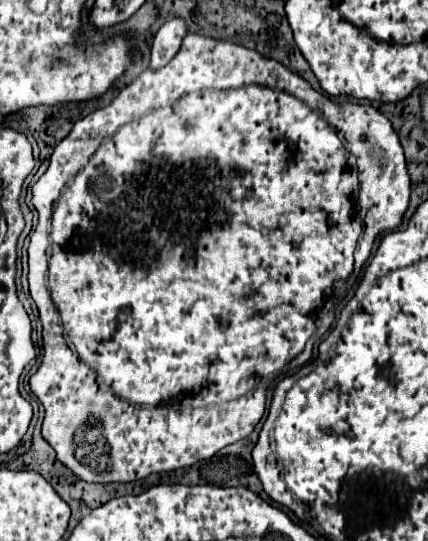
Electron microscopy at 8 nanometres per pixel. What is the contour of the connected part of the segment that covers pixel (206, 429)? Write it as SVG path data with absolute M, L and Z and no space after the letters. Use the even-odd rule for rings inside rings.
M189 33L189 35L185 35L185 39L183 39L183 45L181 45L181 49L179 49L179 53L177 53L177 55L175 55L175 57L173 57L173 59L171 59L171 61L169 61L169 63L167 63L167 65L165 65L165 67L163 67L163 69L159 69L159 71L143 71L143 73L141 73L141 75L139 75L139 77L137 77L137 79L135 79L135 81L133 81L133 83L131 83L131 85L127 85L127 87L125 87L125 89L121 89L121 93L119 93L119 95L117 95L117 97L115 97L115 99L113 99L113 101L111 101L111 103L109 103L109 105L107 105L107 107L101 107L101 109L99 109L99 111L93 111L93 113L91 113L91 115L87 115L87 117L85 117L85 119L79 119L79 121L77 121L77 123L75 123L75 125L73 125L73 129L71 129L71 133L69 133L69 135L67 135L67 137L65 137L65 139L63 139L63 141L61 141L61 143L59 143L59 145L57 145L57 147L55 147L55 151L53 151L53 155L51 155L51 163L49 163L49 169L47 169L47 171L45 171L45 173L43 173L43 175L41 175L41 177L39 177L39 181L37 181L37 183L35 183L35 185L33 185L33 199L31 199L31 201L33 201L33 205L35 205L35 209L37 209L37 217L39 217L39 221L37 221L37 229L35 229L35 233L33 233L33 235L31 235L31 245L29 245L29 291L31 291L31 297L33 297L33 301L35 301L35 305L37 305L37 309L39 309L39 321L41 321L41 327L43 327L43 361L41 361L41 365L39 365L39 369L37 369L37 373L35 373L35 375L31 375L31 381L29 381L29 385L31 385L31 391L33 391L33 393L35 393L35 395L37 395L37 399L39 399L39 401L41 401L41 403L43 403L43 407L45 407L45 419L43 419L43 437L45 437L45 441L47 441L47 443L49 443L49 445L51 445L51 447L53 447L53 449L55 449L55 453L57 453L57 459L59 459L59 461L61 461L61 463L63 463L63 465L67 465L67 467L69 467L69 469L71 469L71 471L73 471L73 473L75 473L75 475L77 475L77 477L81 477L81 479L83 479L83 481L89 481L89 483L113 483L113 481L137 481L137 479L145 479L145 477L147 477L147 475L151 475L151 473L163 473L163 471L175 471L175 469L181 469L181 467L189 467L189 465L193 465L193 463L197 463L197 461L203 461L203 459L211 459L211 457L213 457L213 455L215 455L215 453L217 453L217 451L219 451L219 449L223 449L223 447L227 447L227 445L231 445L231 443L235 443L235 441L239 441L239 439L245 439L245 437L249 437L249 435L251 435L251 433L253 433L253 429L255 429L255 425L257 425L257 423L259 423L259 421L261 421L261 417L263 417L263 413L265 413L265 393L266 393L266 390L265 390L265 389L262 389L262 388L261 388L261 389L260 389L260 390L259 390L259 391L257 391L257 392L258 392L258 395L255 395L255 393L253 393L253 391L255 391L255 389L257 389L257 381L259 381L259 379L265 379L265 377L269 377L269 375L271 375L271 373L275 373L275 371L279 371L279 369L283 369L283 367L285 367L285 365L287 365L287 363L289 363L289 361L291 361L291 359L293 359L293 360L292 360L292 361L291 361L291 362L290 362L290 363L289 363L289 364L288 364L288 366L287 366L287 367L286 367L286 368L288 368L288 367L289 367L289 369L293 369L293 368L299 368L299 367L302 367L302 366L304 366L304 365L305 365L305 364L307 364L307 363L308 363L308 362L309 362L309 361L310 361L310 360L311 360L311 359L312 359L312 355L313 355L313 349L314 349L314 345L315 345L315 343L316 343L316 342L317 342L317 341L318 341L318 340L319 340L319 339L320 339L320 338L321 338L321 337L322 337L322 336L323 336L323 335L324 335L324 334L322 334L322 333L320 333L320 331L317 331L317 333L315 333L315 341L313 341L313 343L307 343L307 339L309 339L309 337L311 337L311 335L313 335L313 331L315 331L315 329L317 329L317 321L319 321L319 317L321 317L321 313L319 313L319 311L321 311L321 307L323 307L323 303L325 303L325 299L327 299L327 297L331 297L331 295L333 295L333 293L335 293L335 291L339 291L339 287L341 287L341 285L343 285L343 281L345 281L345 279L347 279L347 277L349 277L349 278L348 278L348 279L347 279L347 281L346 281L346 282L347 282L347 285L348 285L348 287L352 287L352 286L353 286L353 284L354 284L354 282L356 282L356 281L357 281L357 279L358 279L358 278L359 278L359 277L360 277L360 276L361 276L361 274L362 274L362 272L361 272L361 271L362 271L362 269L363 269L363 266L364 266L364 264L365 264L365 263L366 263L366 261L367 261L367 259L369 259L369 255L371 255L371 249L373 249L373 239L375 239L375 237L377 237L377 235L379 235L379 233L381 233L381 231L389 231L389 229L397 229L397 227L399 227L399 225L401 225L401 219L403 219L403 213L405 213L405 211L407 211L407 205L409 205L409 185L411 185L411 179L409 179L409 175L407 175L407 165L405 165L405 157L403 157L403 147L401 147L401 143L399 143L399 137L397 137L397 133L395 133L395 131L393 131L393 127L391 127L391 121L389 121L389 119L387 119L387 117L385 117L385 115L381 115L381 113L379 113L379 111L377 111L377 109L373 109L373 107L369 107L369 105L355 105L355 103L351 103L351 101L347 101L347 103L335 103L335 101L331 101L331 99L329 99L329 97L325 97L325 95L321 95L321 93L317 93L317 91L315 91L315 89L313 89L313 87L311 87L311 85L309 85L309 83L307 83L307 81L305 81L305 79L301 79L301 77L299 77L299 75L295 75L295 73L291 73L291 71L289 71L289 69L287 69L287 67L283 67L283 65L281 65L281 63L277 63L277 61L273 61L273 59L267 59L267 57L261 57L261 55L259 55L259 53L257 53L257 51L251 51L251 49L245 49L245 47L243 47L243 45L237 45L237 43L229 43L229 41L217 41L217 39L211 39L211 37L201 37L201 35L191 35L191 33ZM357 185L359 185L359 188L360 188L360 189L359 189L359 203L361 203L361 207L363 207L363 209L367 209L367 213L365 213L365 233L363 233L363 235L361 235L361 231L363 231L363 221L361 221L361 217L359 217L359 209L357 209ZM49 227L51 227L51 259L49 259L49 253L47 253L47 249L49 249ZM115 239L123 239L123 245L125 245L125 247L123 247L123 249L121 249L121 251L117 251L117 247L115 247ZM47 265L49 265L49 289L51 289L51 297L53 297L53 299L51 299L51 297L49 297L49 289L47 289L47 279L45 279L45 277L47 277ZM77 429L81 429L81 461L79 461L79 459L77 459L77 447L79 447L79 445L77 445L77 443L75 443L75 433L77 433ZM101 435L103 435L103 437L105 437L105 439L107 439L107 445L109 445L109 447L101 447Z

